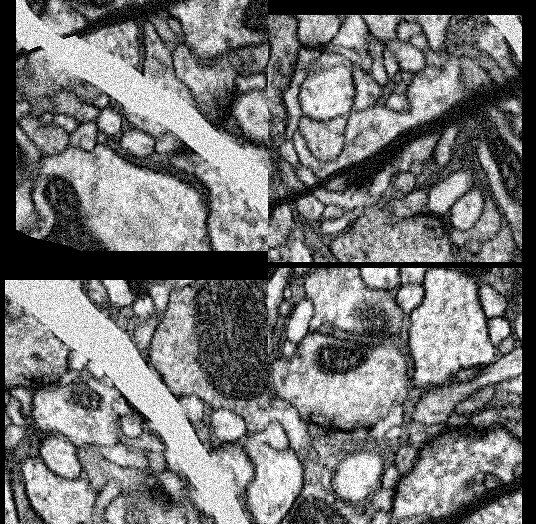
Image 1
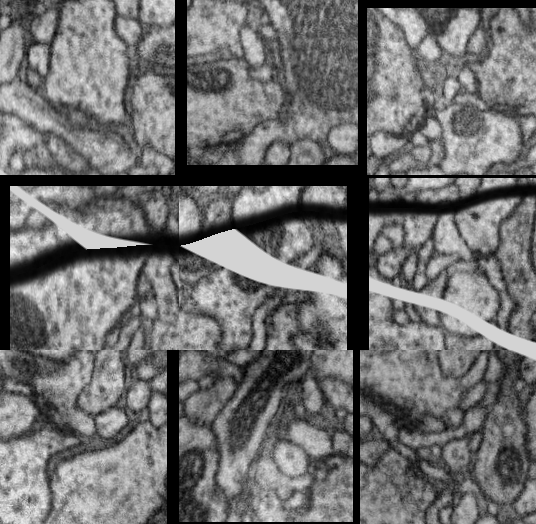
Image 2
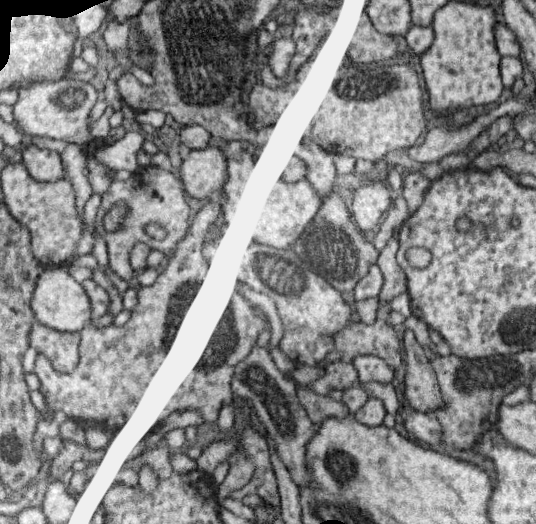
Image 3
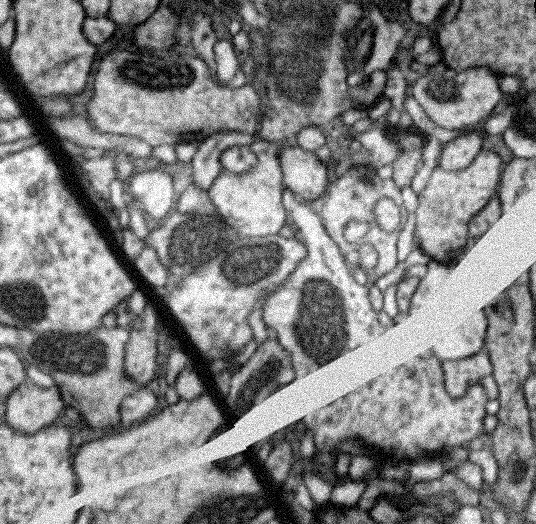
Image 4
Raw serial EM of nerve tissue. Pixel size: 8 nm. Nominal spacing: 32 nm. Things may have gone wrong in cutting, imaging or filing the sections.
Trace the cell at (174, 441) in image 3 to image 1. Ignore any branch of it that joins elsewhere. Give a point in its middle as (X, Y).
(404, 182)

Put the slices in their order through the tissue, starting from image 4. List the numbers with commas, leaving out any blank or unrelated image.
4, 3, 2, 1

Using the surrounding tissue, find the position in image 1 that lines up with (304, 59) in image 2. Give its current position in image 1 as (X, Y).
(267, 351)

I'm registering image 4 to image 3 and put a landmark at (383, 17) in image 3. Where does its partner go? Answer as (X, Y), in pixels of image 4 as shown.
(140, 6)

